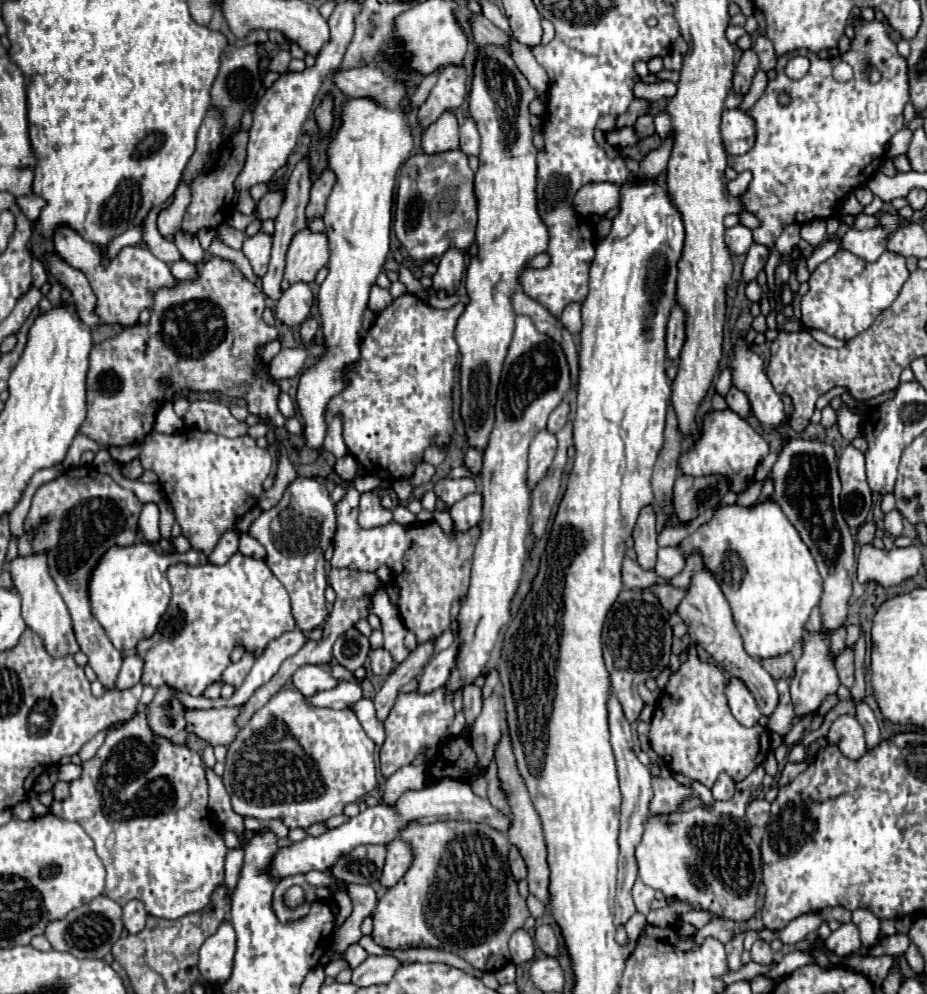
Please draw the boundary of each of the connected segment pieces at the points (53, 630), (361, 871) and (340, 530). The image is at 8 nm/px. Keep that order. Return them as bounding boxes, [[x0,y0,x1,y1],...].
[[8,552,80,656],[330,844,386,884],[330,454,480,644]]

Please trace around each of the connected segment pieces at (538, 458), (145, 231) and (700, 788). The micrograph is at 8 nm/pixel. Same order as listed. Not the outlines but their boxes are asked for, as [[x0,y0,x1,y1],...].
[[528,430,558,488],[142,208,182,264],[692,780,714,806]]

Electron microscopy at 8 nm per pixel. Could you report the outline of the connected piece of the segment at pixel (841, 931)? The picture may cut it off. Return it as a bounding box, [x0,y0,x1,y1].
[824,922,862,958]

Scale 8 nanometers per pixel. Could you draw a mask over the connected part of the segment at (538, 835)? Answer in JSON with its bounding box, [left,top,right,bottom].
[496,732,550,906]

